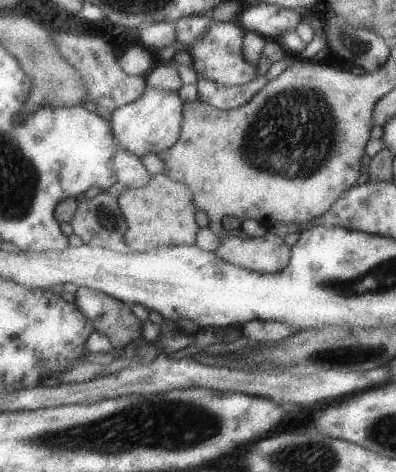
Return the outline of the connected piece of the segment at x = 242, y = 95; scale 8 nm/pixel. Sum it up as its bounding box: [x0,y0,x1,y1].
[196,75,267,110]

